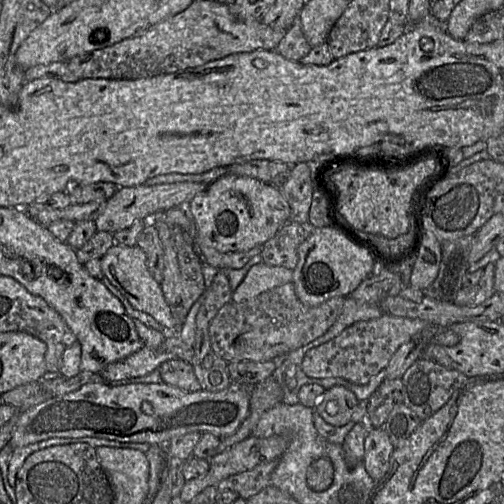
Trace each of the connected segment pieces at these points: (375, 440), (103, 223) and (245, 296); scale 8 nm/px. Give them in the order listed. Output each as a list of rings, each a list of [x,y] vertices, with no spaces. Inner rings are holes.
[[[373,428],[367,433],[364,449],[362,464],[369,476],[379,481],[390,468],[390,458],[395,448],[383,429]]]
[[[179,182],[159,185],[137,185],[118,188],[113,196],[104,201],[101,212],[93,218],[97,231],[115,233],[131,226],[134,222],[145,220],[147,216],[155,216],[174,207],[185,207],[199,193],[205,191],[209,184],[195,182]]]
[[[263,262],[253,265],[244,280],[233,291],[232,302],[241,303],[293,281],[293,270],[269,266]]]

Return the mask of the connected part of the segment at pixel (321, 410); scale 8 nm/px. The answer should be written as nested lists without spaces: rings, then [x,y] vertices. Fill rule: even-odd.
[[[333,386],[326,389],[314,407],[314,412],[328,424],[341,427],[351,420],[358,404],[358,399],[350,390]]]

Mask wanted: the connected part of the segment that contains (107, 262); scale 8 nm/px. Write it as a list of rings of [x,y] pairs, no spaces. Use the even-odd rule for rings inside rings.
[[[113,245],[100,259],[104,277],[116,287],[130,305],[152,316],[160,325],[175,328],[175,318],[168,304],[161,284],[159,284],[147,265],[147,255],[138,246]]]

